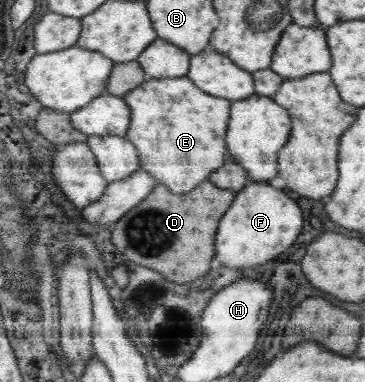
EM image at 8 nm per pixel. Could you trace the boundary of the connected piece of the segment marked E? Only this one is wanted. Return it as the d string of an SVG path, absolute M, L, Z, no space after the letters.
M188 75L175 78L155 78L126 94L133 110L133 122L127 137L134 142L142 156L142 169L155 175L160 185L166 185L177 195L190 194L210 179L217 168L229 159L226 130L230 117L230 99L209 94Z

